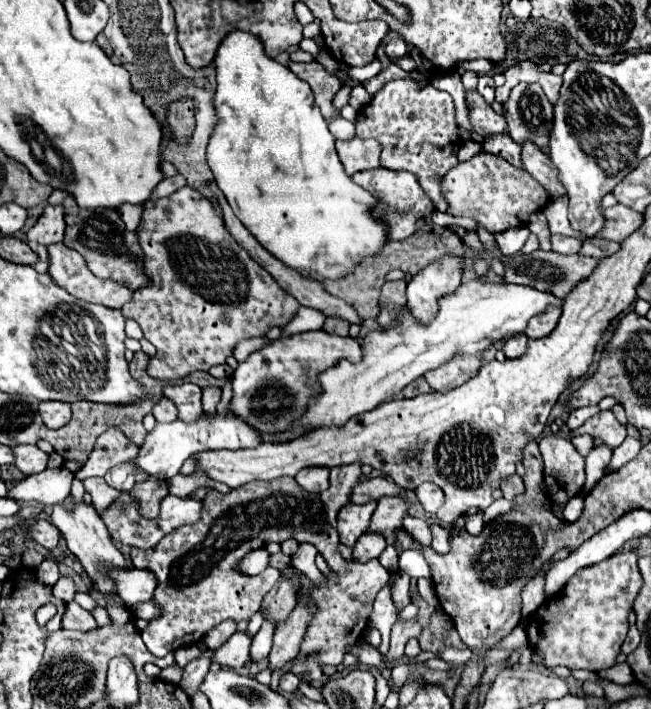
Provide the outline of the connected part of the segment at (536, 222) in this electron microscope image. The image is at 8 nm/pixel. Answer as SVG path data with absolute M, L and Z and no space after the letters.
M538 213L538 217L530 217L528 229L538 237L540 247L544 251L548 251L550 249L550 231L548 231L548 225L546 225L546 217L542 213Z

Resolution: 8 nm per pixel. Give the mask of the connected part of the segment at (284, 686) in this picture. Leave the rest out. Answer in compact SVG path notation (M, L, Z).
M284 673L280 679L280 689L284 693L296 693L298 685L300 685L300 679L294 673Z

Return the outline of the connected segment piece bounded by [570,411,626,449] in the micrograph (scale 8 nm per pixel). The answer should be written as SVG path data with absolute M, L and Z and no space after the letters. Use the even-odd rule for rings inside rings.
M600 411L594 417L590 417L582 427L570 431L570 435L572 437L592 435L592 437L602 439L610 449L616 449L624 441L626 429L624 429L624 425L620 425L616 421L616 417L612 415L612 411Z

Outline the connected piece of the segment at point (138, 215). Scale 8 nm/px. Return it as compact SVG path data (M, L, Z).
M124 203L124 205L118 207L118 213L120 213L122 221L126 223L126 229L130 229L130 231L136 231L138 229L140 219L142 219L142 211L144 211L144 205Z

